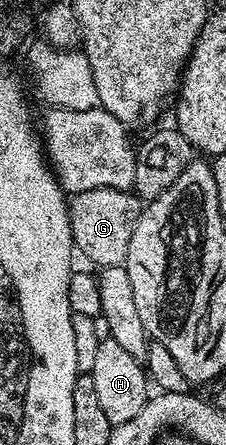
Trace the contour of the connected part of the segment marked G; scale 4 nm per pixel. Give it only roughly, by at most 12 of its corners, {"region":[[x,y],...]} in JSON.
{"region":[[133,191],[69,199],[73,245],[120,267],[143,203]]}

